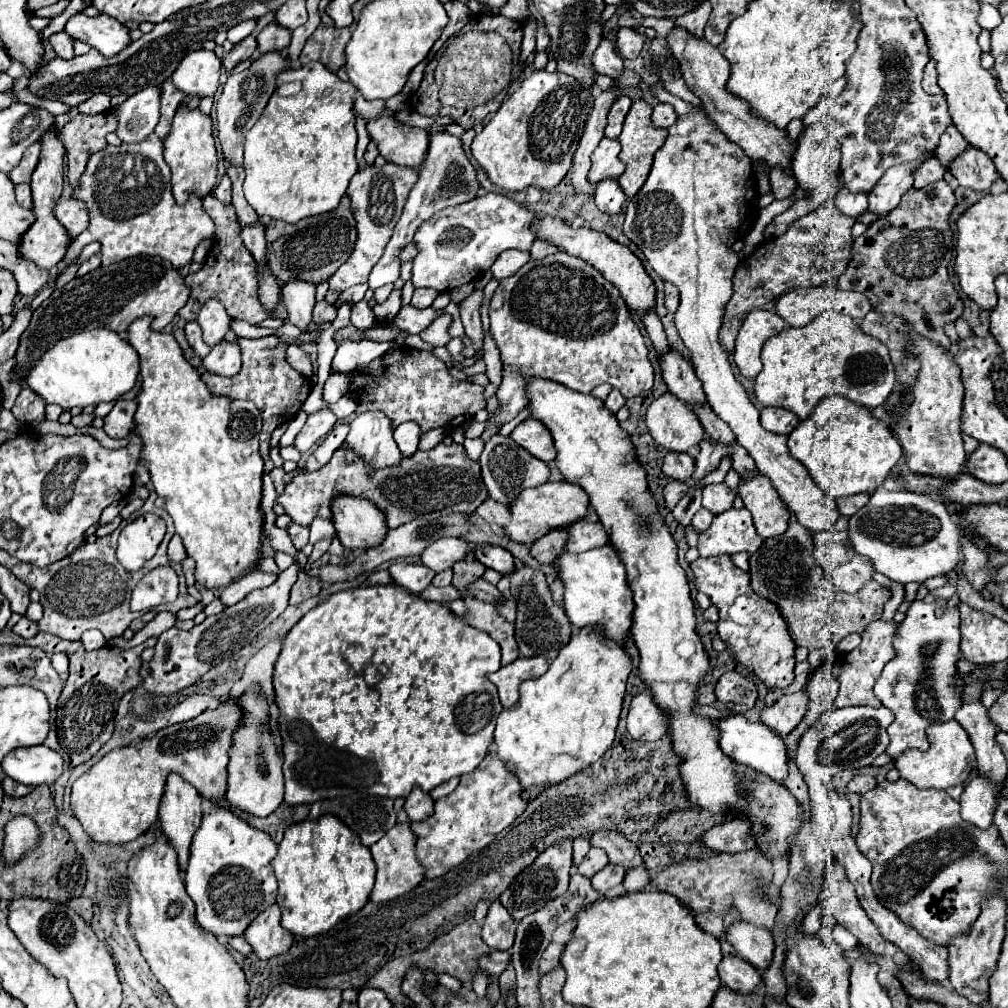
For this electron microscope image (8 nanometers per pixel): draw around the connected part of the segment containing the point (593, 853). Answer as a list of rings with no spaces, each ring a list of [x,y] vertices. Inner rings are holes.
[[[591,846],[589,854],[585,856],[583,864],[579,866],[579,874],[583,874],[583,876],[591,878],[591,876],[593,876],[593,874],[597,874],[599,870],[603,870],[607,864],[609,864],[607,854],[605,854],[601,848],[593,848],[593,846]]]

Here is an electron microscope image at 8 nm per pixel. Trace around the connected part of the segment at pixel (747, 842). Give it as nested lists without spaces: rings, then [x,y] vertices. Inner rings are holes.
[[[733,818],[725,824],[717,824],[705,834],[701,834],[701,844],[713,852],[741,852],[755,846],[753,836],[749,834],[749,822]]]

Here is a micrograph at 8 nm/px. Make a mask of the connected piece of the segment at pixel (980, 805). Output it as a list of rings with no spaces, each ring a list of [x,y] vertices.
[[[975,776],[961,794],[961,818],[977,826],[979,830],[987,830],[991,826],[991,818],[997,806],[997,790],[991,782],[985,782],[981,776]]]

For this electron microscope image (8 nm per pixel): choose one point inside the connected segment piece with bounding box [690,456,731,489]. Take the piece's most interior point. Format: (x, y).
(717, 476)

